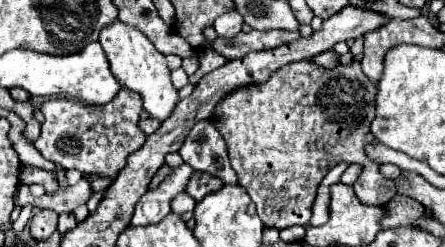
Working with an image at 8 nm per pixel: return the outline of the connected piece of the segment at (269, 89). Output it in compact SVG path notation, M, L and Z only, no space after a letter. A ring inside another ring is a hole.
M296 61L278 69L266 83L244 85L230 91L222 101L218 101L210 121L220 131L228 145L228 155L232 169L238 175L240 185L248 191L258 207L258 215L264 227L274 227L278 231L308 225L312 217L312 203L316 199L316 189L324 175L340 161L362 163L362 175L356 181L356 195L366 205L386 205L394 195L394 181L380 175L378 165L370 161L364 147L374 141L370 133L370 121L376 115L374 109L376 83L372 83L360 69L360 63L338 65L334 69L324 69L310 61Z

